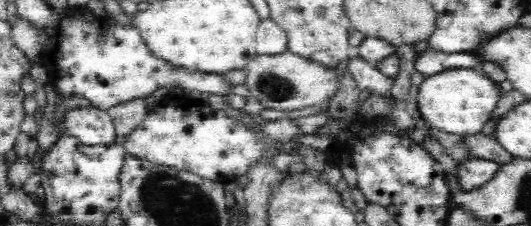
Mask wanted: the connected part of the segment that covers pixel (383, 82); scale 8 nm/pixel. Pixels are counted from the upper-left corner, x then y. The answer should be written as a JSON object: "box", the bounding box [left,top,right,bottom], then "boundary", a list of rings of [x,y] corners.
{"box":[348,54,395,97],"boundary":[[[353,54],[348,67],[356,80],[358,89],[370,96],[391,97],[392,88],[395,86],[395,78],[384,75],[377,67],[372,67],[360,56]]]}

